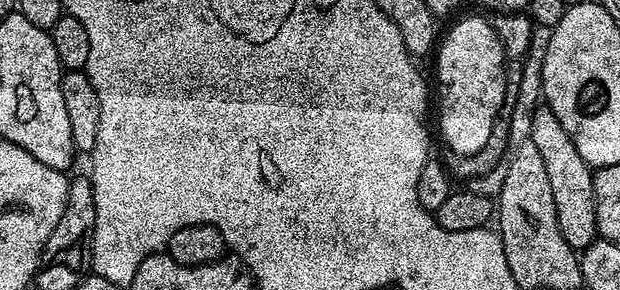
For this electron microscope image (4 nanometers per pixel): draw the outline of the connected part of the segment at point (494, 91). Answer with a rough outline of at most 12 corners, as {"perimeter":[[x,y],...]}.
{"perimeter":[[489,21],[441,39],[438,130],[480,152],[504,104],[507,56]]}

